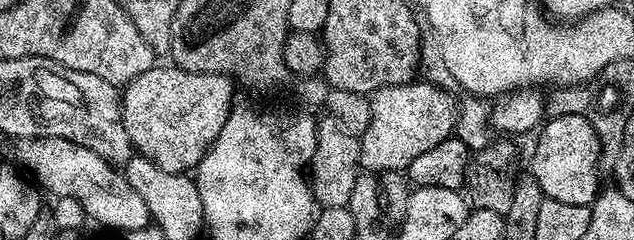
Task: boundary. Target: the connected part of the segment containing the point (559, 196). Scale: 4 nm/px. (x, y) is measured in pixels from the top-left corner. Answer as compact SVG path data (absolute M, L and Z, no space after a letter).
M574 112L550 117L540 127L539 133L541 135L533 146L531 173L542 195L551 200L563 200L563 204L592 207L597 190L589 186L589 181L601 158L601 138L596 128L580 112Z

